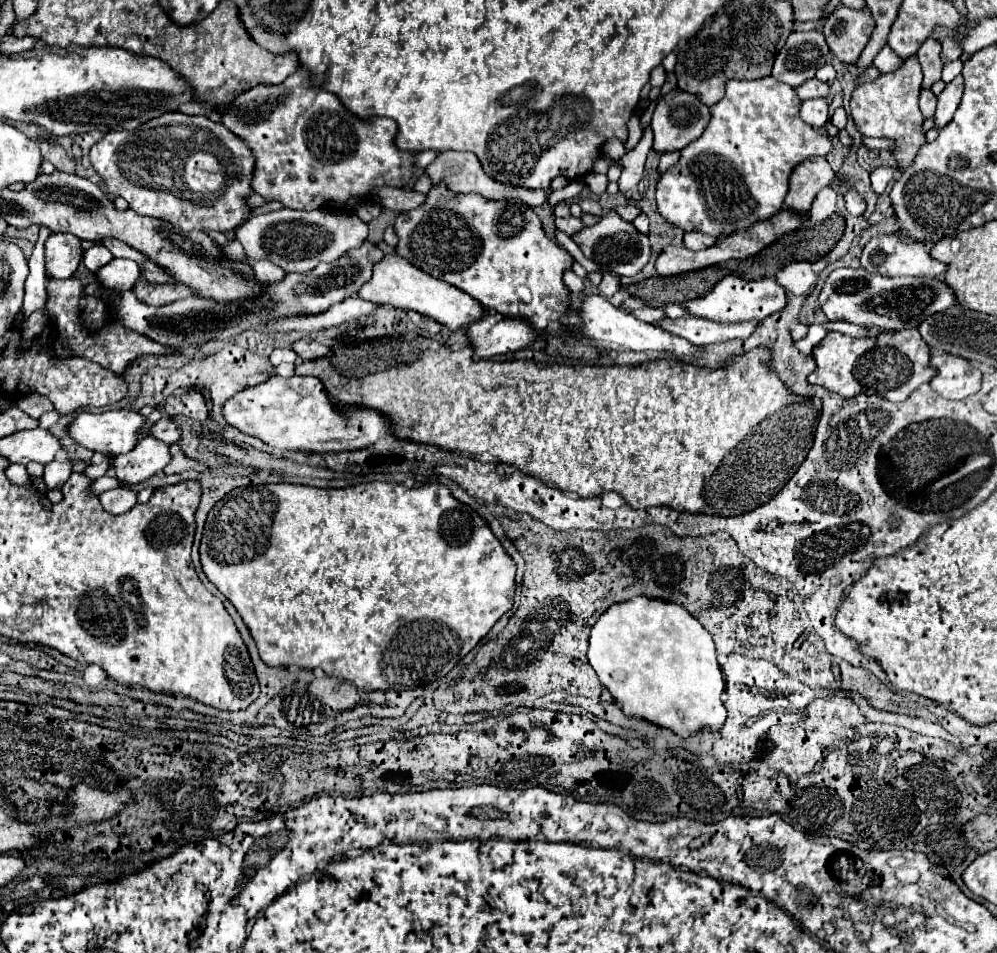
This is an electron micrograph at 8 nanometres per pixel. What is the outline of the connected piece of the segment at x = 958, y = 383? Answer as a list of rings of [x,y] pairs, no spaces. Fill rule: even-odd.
[[[937,353],[931,357],[931,365],[939,369],[931,387],[945,399],[967,399],[981,389],[981,371],[963,357]]]

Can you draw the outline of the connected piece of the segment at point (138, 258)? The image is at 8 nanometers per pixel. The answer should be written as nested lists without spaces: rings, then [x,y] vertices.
[[[103,239],[101,243],[113,253],[113,257],[125,257],[125,259],[131,259],[131,261],[135,261],[135,263],[139,263],[139,265],[145,265],[145,263],[151,261],[145,253],[141,253],[141,251],[137,251],[137,249],[133,249],[133,247],[129,247],[127,243],[123,243],[123,241],[119,241],[119,239]]]

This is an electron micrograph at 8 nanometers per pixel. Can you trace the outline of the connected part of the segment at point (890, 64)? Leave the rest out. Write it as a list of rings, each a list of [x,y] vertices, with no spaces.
[[[885,45],[885,47],[877,53],[877,57],[875,57],[875,61],[873,61],[873,65],[877,65],[883,73],[889,73],[889,71],[897,69],[901,63],[903,63],[903,59],[897,59],[897,55],[893,55],[893,49],[891,49],[889,45]]]

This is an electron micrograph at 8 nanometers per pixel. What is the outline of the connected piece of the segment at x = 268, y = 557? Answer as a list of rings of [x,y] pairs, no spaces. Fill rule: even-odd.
[[[289,483],[237,487],[209,511],[201,539],[201,563],[209,581],[235,605],[247,623],[265,663],[281,667],[297,665],[305,669],[321,667],[327,675],[343,677],[361,691],[403,691],[445,677],[459,663],[459,657],[465,657],[513,607],[517,571],[515,561],[493,535],[489,523],[475,509],[457,501],[441,483],[423,483],[411,489],[401,483],[363,483],[343,489],[317,489]]]

